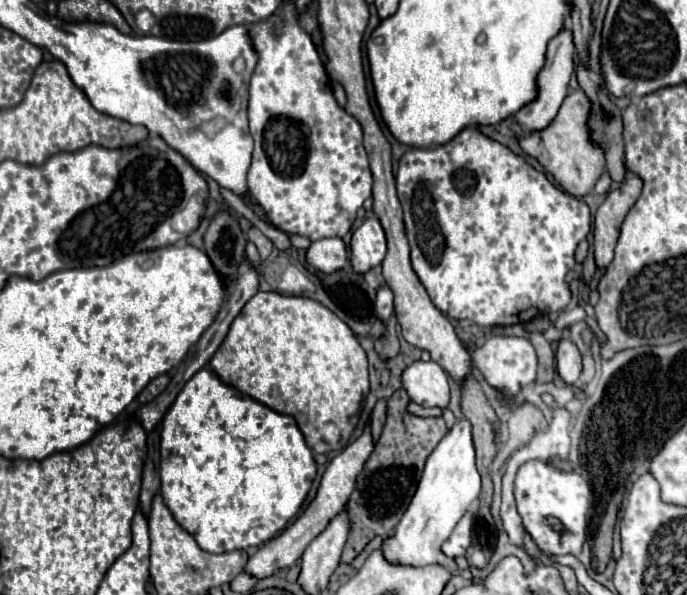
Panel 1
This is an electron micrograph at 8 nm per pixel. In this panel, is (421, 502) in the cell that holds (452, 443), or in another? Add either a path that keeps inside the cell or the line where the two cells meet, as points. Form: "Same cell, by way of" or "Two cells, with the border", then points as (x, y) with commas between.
Same cell, by way of (431, 492)

